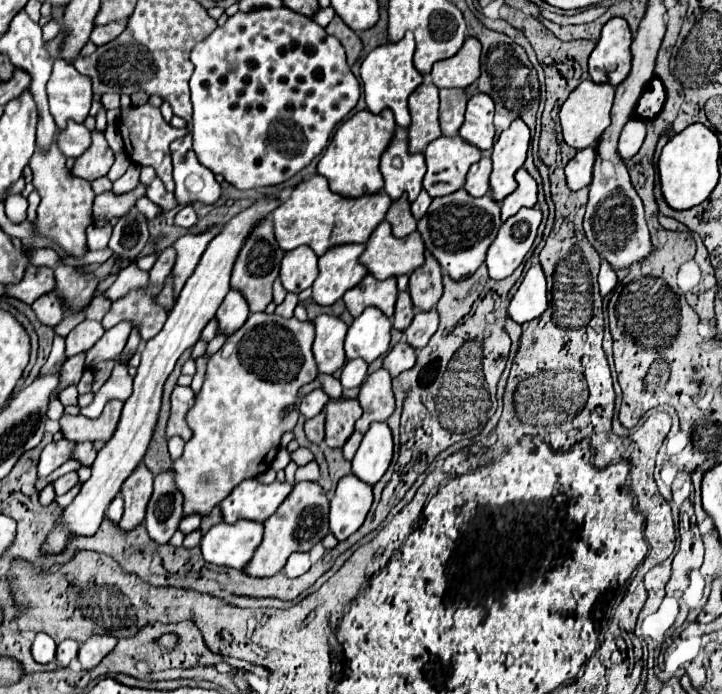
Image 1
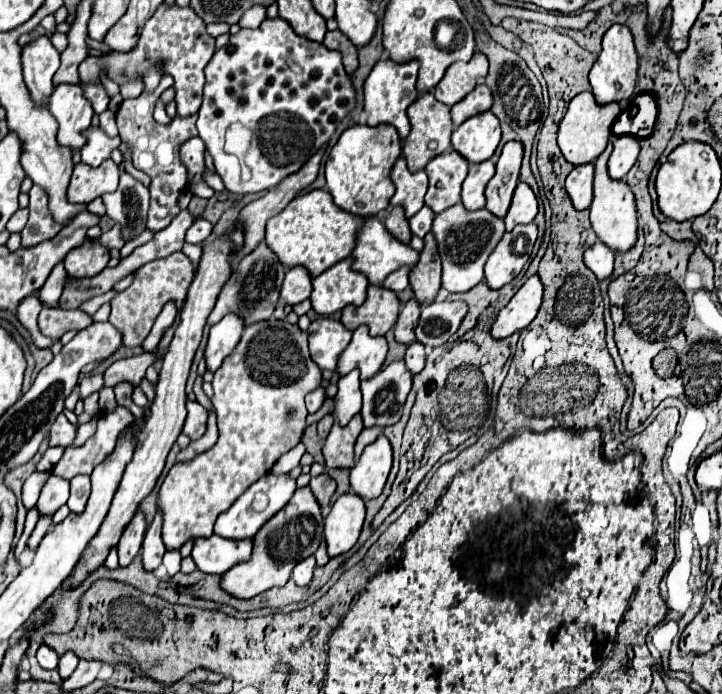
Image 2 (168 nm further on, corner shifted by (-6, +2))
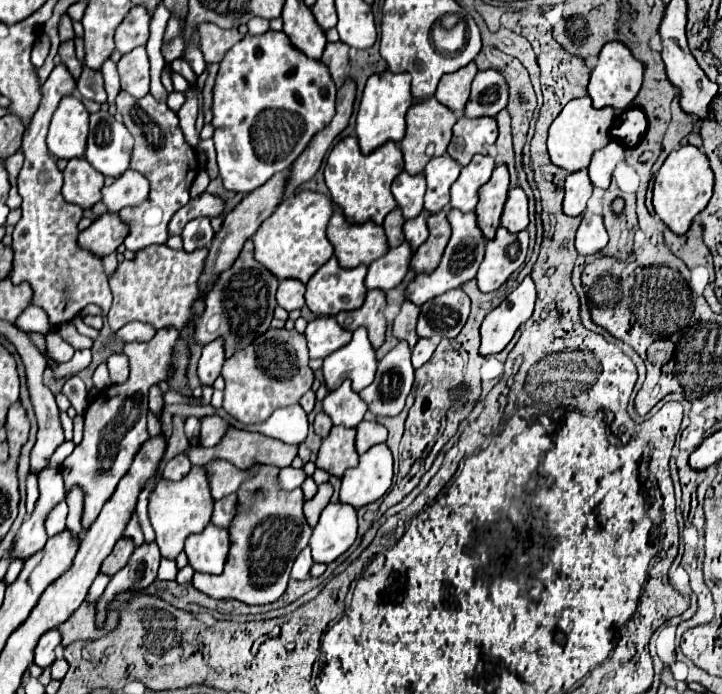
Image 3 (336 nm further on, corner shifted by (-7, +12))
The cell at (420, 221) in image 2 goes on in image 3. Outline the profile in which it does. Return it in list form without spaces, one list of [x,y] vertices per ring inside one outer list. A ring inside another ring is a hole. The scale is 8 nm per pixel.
[[[422,210],[416,218],[406,220],[406,224],[404,224],[406,240],[412,244],[412,248],[414,248],[414,250],[416,250],[422,242],[426,242],[426,238],[428,238],[428,224],[426,224],[428,216],[430,216],[430,212]]]

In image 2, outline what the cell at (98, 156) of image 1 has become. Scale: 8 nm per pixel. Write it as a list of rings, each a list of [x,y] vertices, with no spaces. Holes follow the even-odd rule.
[[[105,160],[99,168],[77,164],[67,188],[67,200],[73,204],[89,204],[105,192],[115,192],[119,170],[113,160]]]

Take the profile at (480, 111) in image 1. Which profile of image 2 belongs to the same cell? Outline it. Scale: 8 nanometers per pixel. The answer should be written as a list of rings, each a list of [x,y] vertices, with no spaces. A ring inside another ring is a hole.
[[[483,112],[463,122],[451,138],[451,148],[469,164],[485,162],[493,156],[501,140],[499,120],[493,112]]]

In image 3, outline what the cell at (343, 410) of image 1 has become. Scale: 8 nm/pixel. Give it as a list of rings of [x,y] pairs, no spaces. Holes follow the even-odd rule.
[[[334,426],[330,434],[322,440],[316,466],[324,468],[334,476],[342,476],[348,468],[358,464],[358,452],[354,448],[356,428]]]

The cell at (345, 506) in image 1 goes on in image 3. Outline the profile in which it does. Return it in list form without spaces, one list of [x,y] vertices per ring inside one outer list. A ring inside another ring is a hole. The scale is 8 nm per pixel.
[[[330,502],[312,532],[310,548],[314,562],[330,564],[344,554],[356,540],[356,508],[342,502]]]

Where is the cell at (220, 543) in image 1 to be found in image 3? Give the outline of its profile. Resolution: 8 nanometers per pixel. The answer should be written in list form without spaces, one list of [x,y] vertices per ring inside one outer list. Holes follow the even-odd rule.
[[[208,524],[202,534],[188,536],[184,548],[188,556],[188,564],[196,572],[208,572],[208,574],[222,572],[228,550],[230,550],[228,530],[216,528],[214,524]]]

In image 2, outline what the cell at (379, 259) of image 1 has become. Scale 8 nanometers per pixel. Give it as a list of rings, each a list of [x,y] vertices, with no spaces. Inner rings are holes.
[[[367,218],[363,222],[363,226],[359,228],[359,234],[357,234],[357,244],[355,244],[355,250],[351,252],[351,258],[353,258],[351,268],[355,272],[365,274],[369,278],[369,284],[381,284],[387,278],[387,274],[391,274],[393,270],[397,270],[401,266],[413,268],[419,262],[419,254],[409,244],[395,240],[379,218]]]

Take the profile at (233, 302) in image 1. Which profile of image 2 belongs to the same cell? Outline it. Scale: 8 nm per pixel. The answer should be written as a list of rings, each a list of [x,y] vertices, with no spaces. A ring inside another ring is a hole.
[[[227,314],[221,322],[211,326],[207,348],[205,348],[207,370],[211,372],[219,370],[223,358],[227,358],[235,350],[241,332],[243,332],[243,320],[237,314]]]

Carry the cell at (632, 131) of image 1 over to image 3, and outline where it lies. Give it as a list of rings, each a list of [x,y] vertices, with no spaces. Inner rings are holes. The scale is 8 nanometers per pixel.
[[[612,140],[606,148],[594,152],[592,162],[588,166],[592,184],[598,188],[608,188],[614,168],[624,160],[624,156],[626,156],[626,146],[620,140]]]

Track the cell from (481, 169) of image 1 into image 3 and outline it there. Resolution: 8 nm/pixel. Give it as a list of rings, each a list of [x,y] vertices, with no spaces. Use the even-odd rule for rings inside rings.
[[[476,154],[468,166],[462,168],[458,180],[452,184],[452,200],[450,206],[462,212],[472,212],[478,204],[478,190],[482,184],[490,180],[494,170],[494,158]]]

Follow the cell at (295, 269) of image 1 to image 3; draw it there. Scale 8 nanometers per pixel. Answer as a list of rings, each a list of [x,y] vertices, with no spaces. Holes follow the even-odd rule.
[[[286,278],[280,282],[276,298],[278,304],[290,312],[304,306],[304,292],[306,292],[306,284],[300,284],[300,280],[296,278]]]

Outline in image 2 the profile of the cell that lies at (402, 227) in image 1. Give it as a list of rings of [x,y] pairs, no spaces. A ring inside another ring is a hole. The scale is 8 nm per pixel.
[[[401,206],[391,208],[389,216],[385,218],[385,228],[387,228],[399,242],[409,244],[409,240],[411,240],[411,230],[409,230],[409,222],[407,222],[407,218],[405,218],[405,210],[403,210]]]

